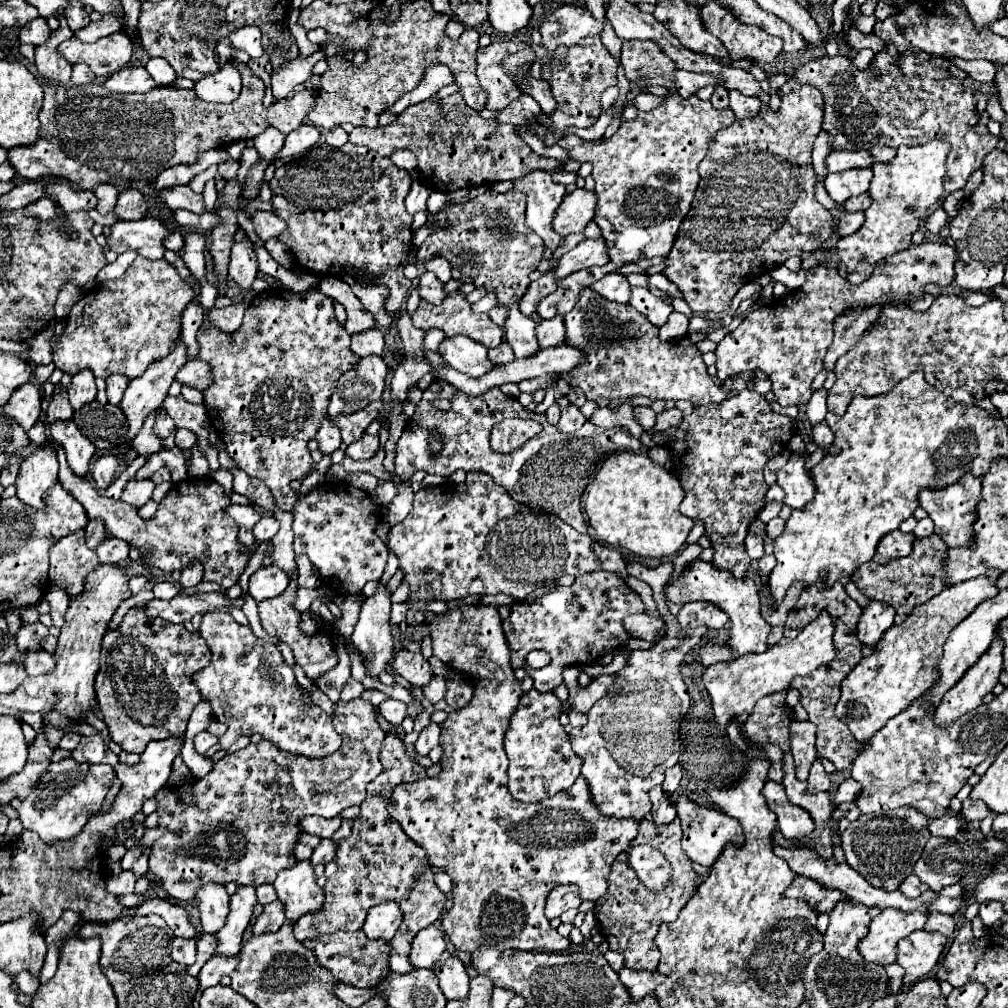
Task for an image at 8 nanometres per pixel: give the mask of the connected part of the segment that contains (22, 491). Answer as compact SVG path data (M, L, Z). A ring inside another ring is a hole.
M44 444L28 458L24 458L20 466L16 478L18 498L32 508L44 508L44 496L48 488L52 488L52 484L56 482L58 482L58 460L52 446Z

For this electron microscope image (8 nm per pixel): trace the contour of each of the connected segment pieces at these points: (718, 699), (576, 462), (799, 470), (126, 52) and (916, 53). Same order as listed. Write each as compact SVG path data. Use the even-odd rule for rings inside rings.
M824 610L820 616L810 622L796 638L782 638L778 644L770 646L762 654L746 654L732 662L716 662L706 668L702 674L702 682L712 698L712 710L716 716L716 722L720 726L728 726L728 720L740 716L742 712L752 712L754 704L774 692L786 692L790 688L790 682L796 676L808 676L822 664L828 664L836 656L832 632L836 628L836 620Z
M434 380L430 388L424 390L424 396L416 406L414 416L408 420L408 426L396 444L394 466L396 466L396 474L404 482L410 480L410 476L418 470L424 470L426 474L438 474L442 478L448 478L456 470L490 474L492 480L500 484L516 502L530 506L536 512L554 514L562 518L566 524L574 526L578 532L586 532L586 522L580 512L580 498L590 482L590 476L612 452L620 452L620 450L638 452L640 448L642 442L634 438L624 426L606 430L586 420L586 424L576 434L562 434L556 426L548 424L544 414L528 412L516 398L506 396L500 388L492 388L484 392L484 396L464 396L464 392L456 392L452 384ZM438 398L446 398L452 404L452 408L446 412L438 410L434 406L434 400ZM516 417L534 418L544 428L538 436L530 438L522 448L510 454L492 452L488 444L492 426L506 418ZM432 432L444 438L444 448L440 450L440 454L432 454L428 450Z
M792 454L788 464L778 472L778 486L786 492L784 502L790 508L804 508L806 502L814 500L816 484L812 482L812 474L806 468L806 460L810 454Z
M116 32L92 44L86 44L72 36L60 44L58 52L70 64L84 62L96 76L110 76L128 64L132 56L132 40L124 32Z
M888 44L886 52L880 52L874 56L872 66L864 72L856 70L852 62L844 56L824 56L822 60L808 62L802 68L794 72L794 78L798 78L802 84L812 84L820 88L824 94L824 124L822 128L830 134L830 142L834 150L870 150L874 146L916 146L926 144L930 140L946 140L952 144L952 150L946 160L946 176L944 176L944 188L946 192L954 192L964 188L970 174L982 166L982 160L988 152L992 152L998 144L998 136L984 134L978 136L968 130L968 126L976 124L978 118L974 116L976 96L974 90L980 90L986 100L990 100L998 90L996 82L978 82L970 78L964 70L956 68L948 58L936 58L928 56L920 50L906 50L900 54L894 44Z

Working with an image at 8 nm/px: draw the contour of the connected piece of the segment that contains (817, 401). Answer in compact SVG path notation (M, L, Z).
M820 388L812 394L810 402L806 404L806 414L812 424L818 424L826 416L826 388Z

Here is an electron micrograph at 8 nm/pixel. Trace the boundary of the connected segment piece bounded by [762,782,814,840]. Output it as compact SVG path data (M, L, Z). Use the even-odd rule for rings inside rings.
M766 782L762 790L770 810L778 816L778 828L788 840L800 840L814 830L814 820L808 816L808 812L800 810L800 806L792 804L786 798L784 786L776 782Z

